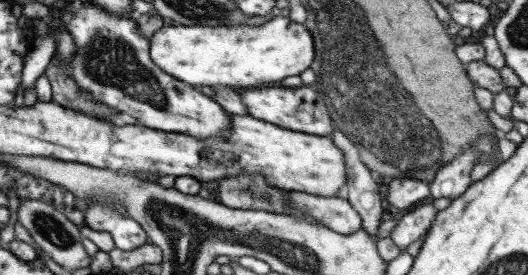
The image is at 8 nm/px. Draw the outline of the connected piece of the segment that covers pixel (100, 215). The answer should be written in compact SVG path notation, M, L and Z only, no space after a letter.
M93 204L85 212L85 224L93 230L111 233L117 246L133 250L143 246L148 238L139 222L125 214L119 214L109 204Z

